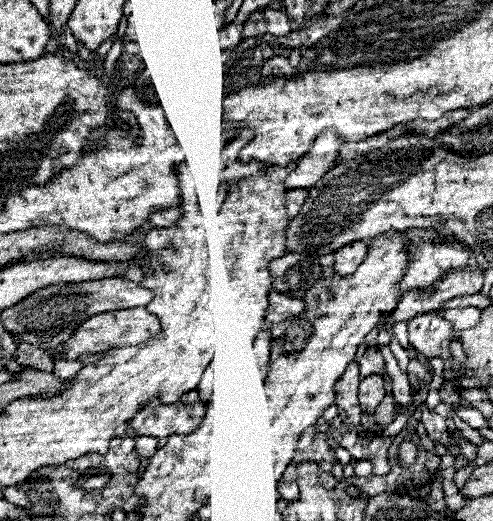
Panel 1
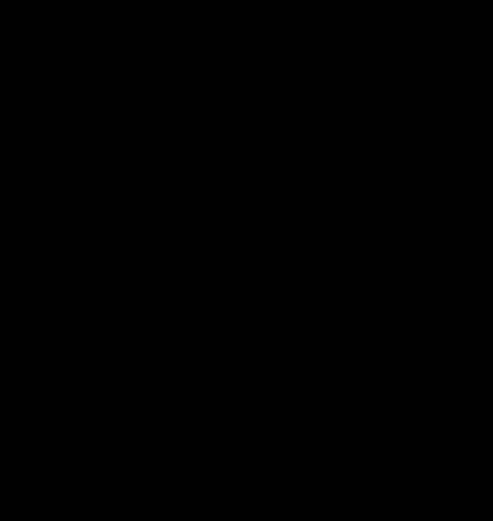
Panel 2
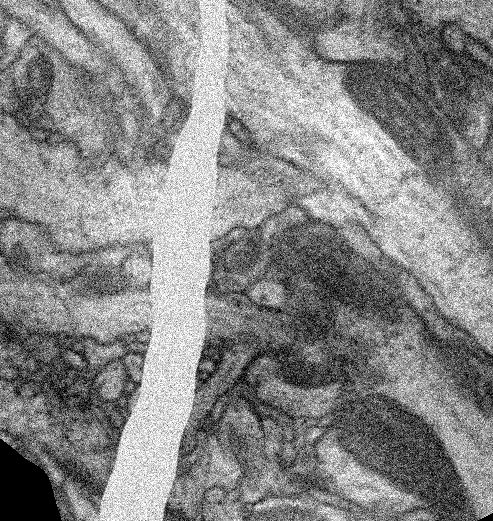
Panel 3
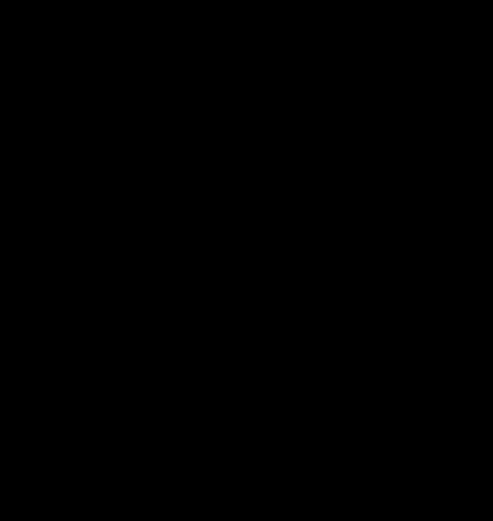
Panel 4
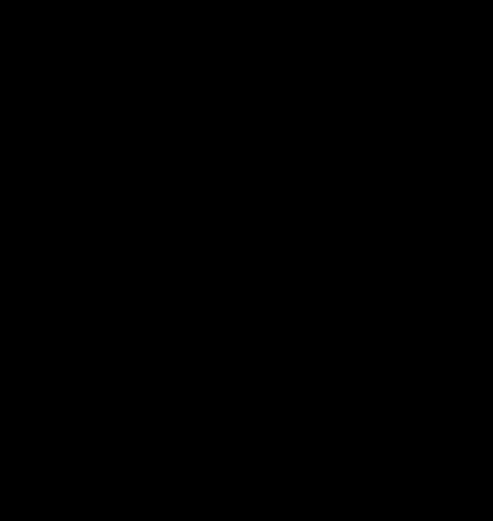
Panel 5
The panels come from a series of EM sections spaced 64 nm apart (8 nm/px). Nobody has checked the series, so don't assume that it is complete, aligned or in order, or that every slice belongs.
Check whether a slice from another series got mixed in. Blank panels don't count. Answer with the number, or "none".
none

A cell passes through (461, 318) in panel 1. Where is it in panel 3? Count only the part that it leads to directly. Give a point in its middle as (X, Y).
(273, 443)

